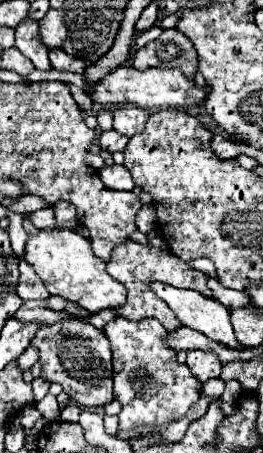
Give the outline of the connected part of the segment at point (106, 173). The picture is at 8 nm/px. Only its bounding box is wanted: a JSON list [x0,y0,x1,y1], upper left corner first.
[101,165,135,191]

